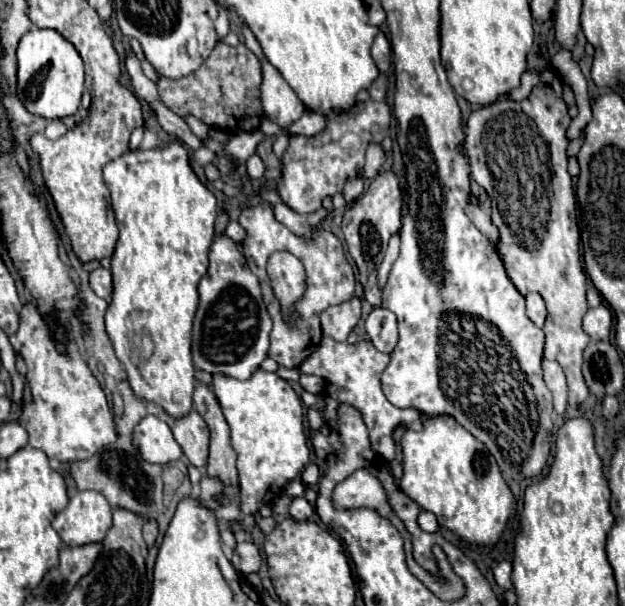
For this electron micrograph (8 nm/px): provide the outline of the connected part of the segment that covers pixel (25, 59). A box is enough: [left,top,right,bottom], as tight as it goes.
[17,27,85,119]

